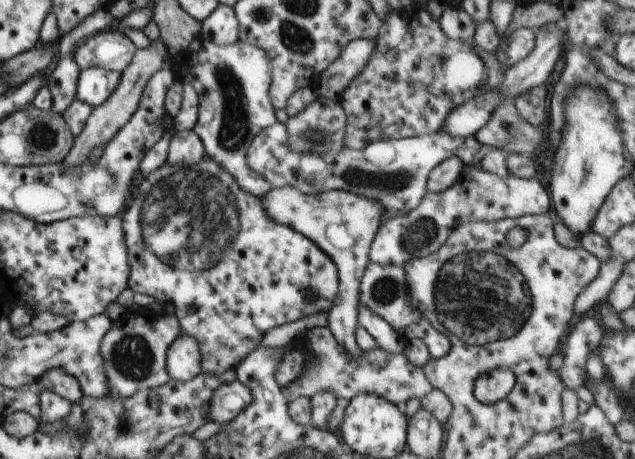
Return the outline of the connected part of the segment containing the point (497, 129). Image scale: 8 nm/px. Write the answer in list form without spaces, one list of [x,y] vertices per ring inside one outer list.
[[[504,99],[494,109],[490,120],[475,134],[475,137],[480,144],[500,149],[506,156],[510,153],[518,153],[530,157],[532,152],[536,152],[544,142],[544,131],[542,132],[540,127],[532,126],[518,114],[515,101]]]

